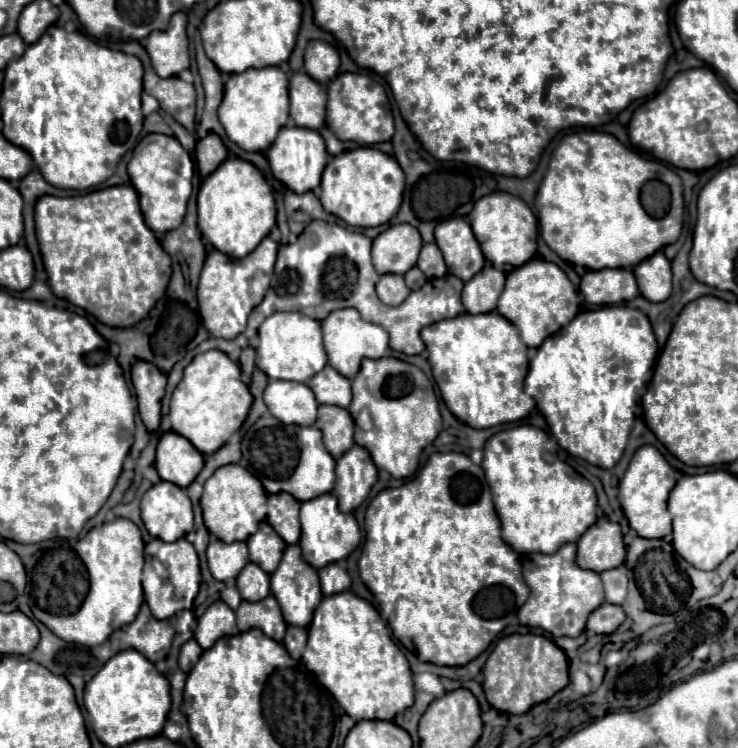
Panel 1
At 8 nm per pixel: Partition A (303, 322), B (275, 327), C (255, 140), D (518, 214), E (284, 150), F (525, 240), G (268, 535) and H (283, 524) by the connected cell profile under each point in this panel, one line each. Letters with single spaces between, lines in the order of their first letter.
A B
C
D F
E
G
H

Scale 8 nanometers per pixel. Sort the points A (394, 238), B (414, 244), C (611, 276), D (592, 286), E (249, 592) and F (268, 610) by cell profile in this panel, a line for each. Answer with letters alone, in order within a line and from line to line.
A B
C D
E
F

